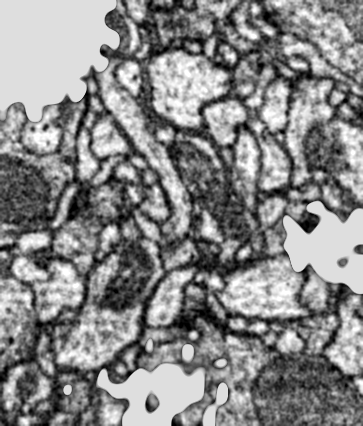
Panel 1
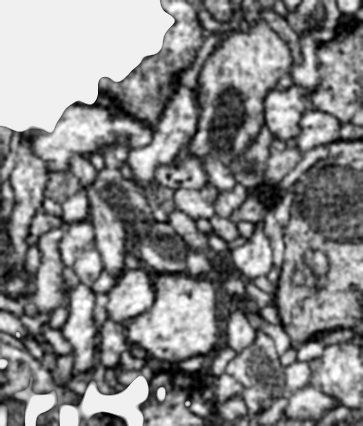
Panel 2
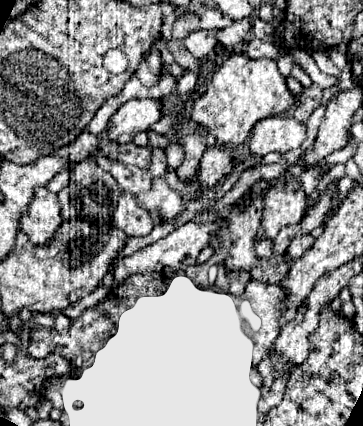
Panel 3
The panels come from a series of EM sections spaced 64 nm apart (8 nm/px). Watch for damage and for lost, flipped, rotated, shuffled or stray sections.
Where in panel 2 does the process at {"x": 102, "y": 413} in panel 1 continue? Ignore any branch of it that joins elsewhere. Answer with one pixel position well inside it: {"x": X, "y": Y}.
{"x": 217, "y": 0}

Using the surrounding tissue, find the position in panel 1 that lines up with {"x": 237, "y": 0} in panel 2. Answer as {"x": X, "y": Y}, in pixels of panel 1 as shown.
{"x": 98, "y": 405}

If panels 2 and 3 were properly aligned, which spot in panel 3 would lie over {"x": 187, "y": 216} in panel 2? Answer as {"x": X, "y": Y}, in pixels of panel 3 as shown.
{"x": 177, "y": 184}

